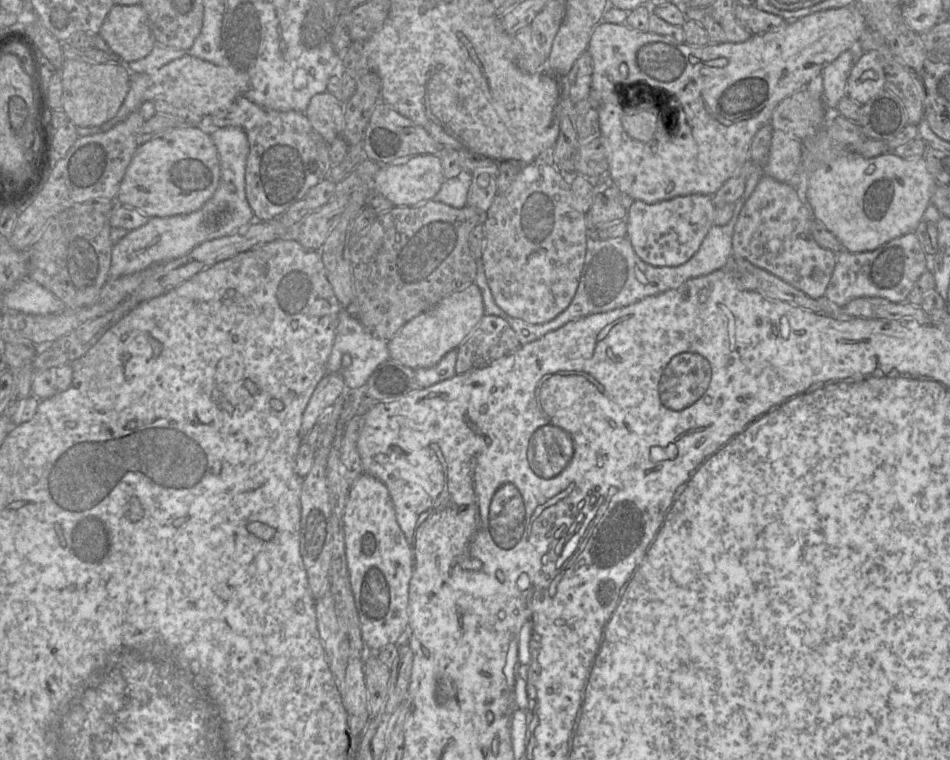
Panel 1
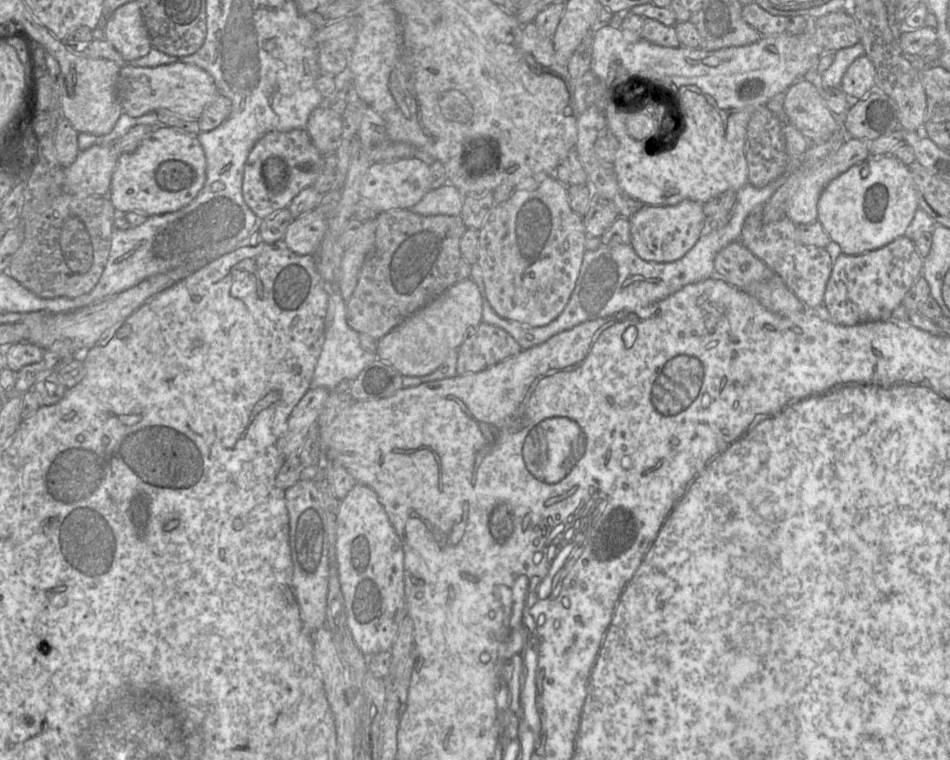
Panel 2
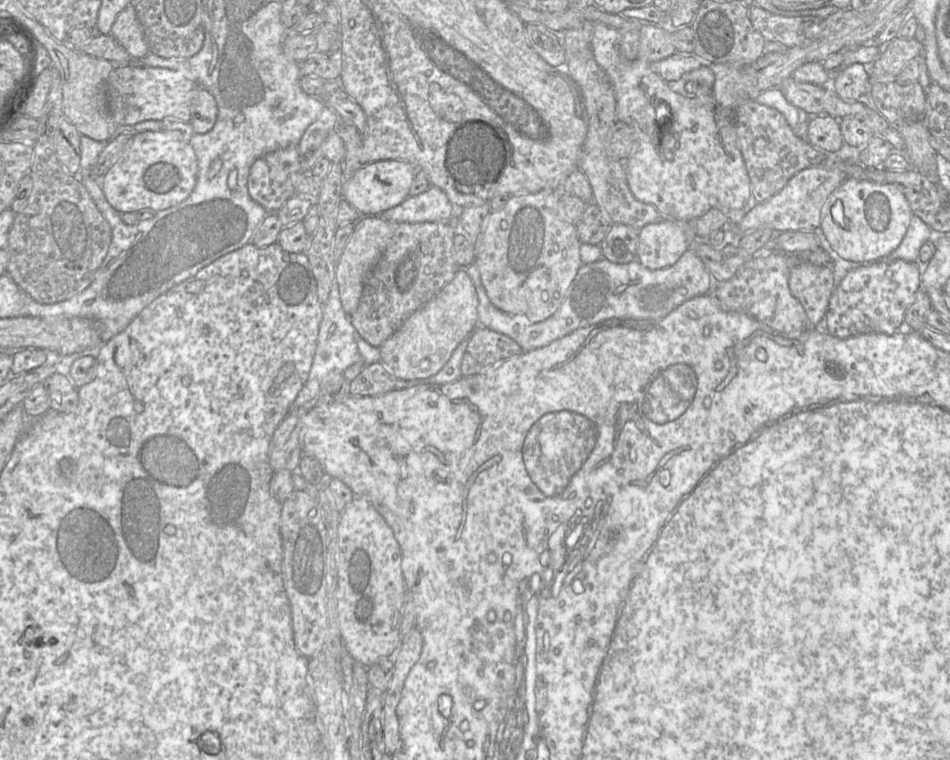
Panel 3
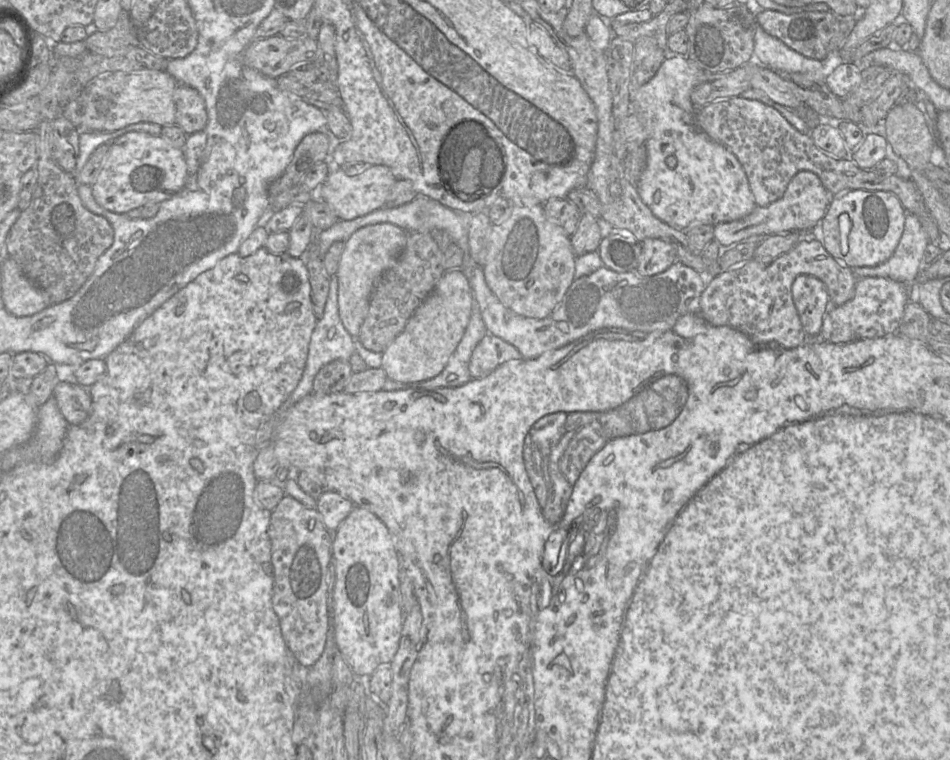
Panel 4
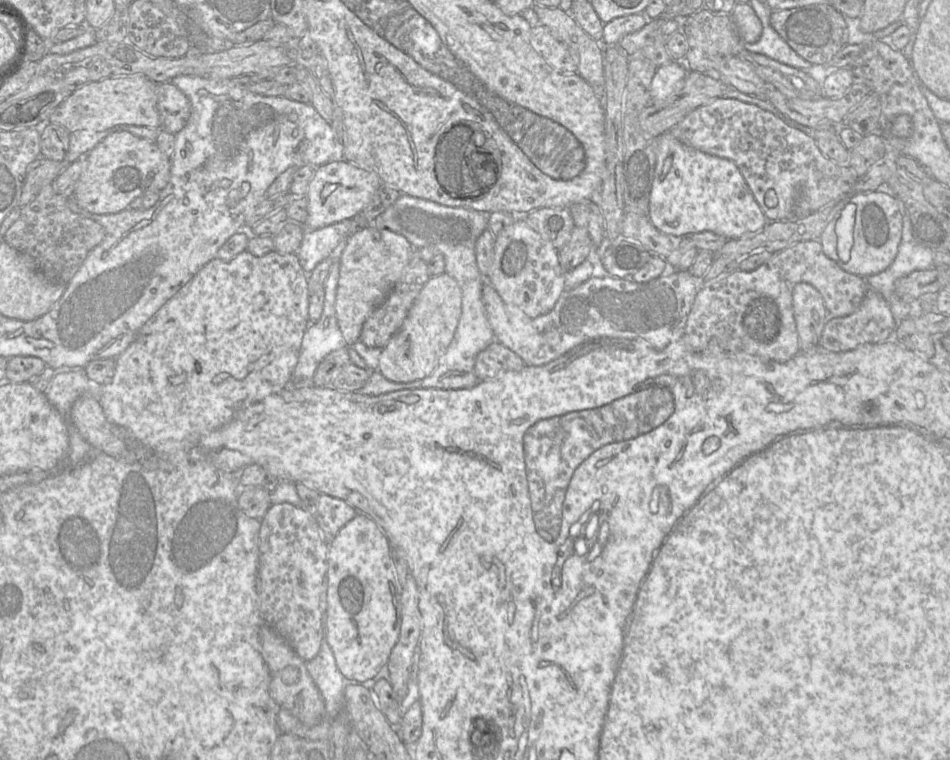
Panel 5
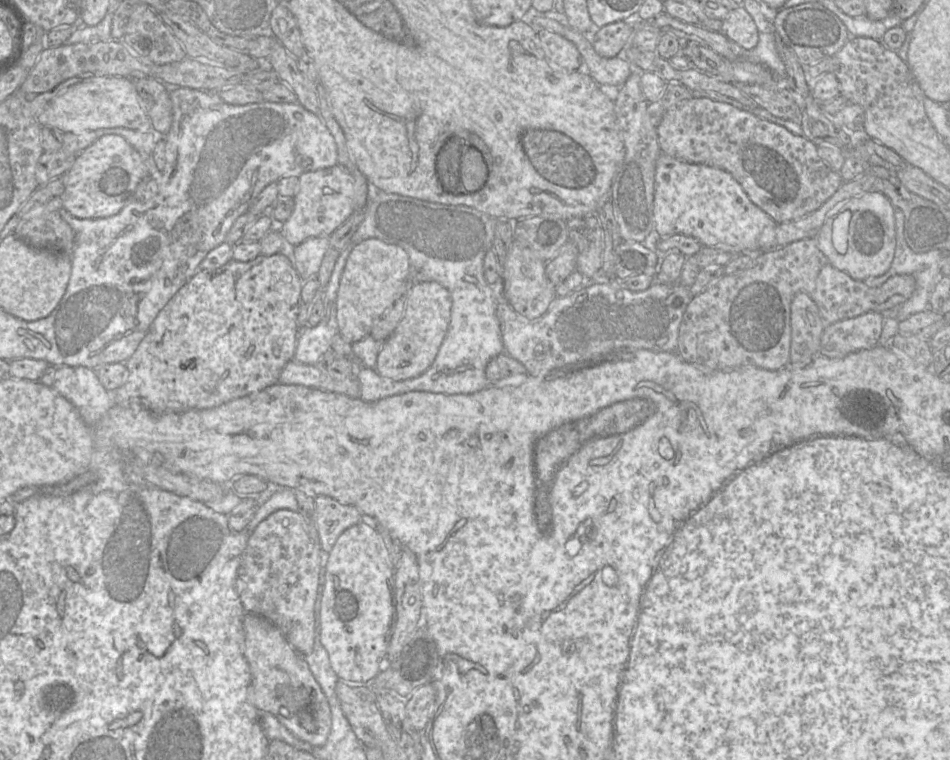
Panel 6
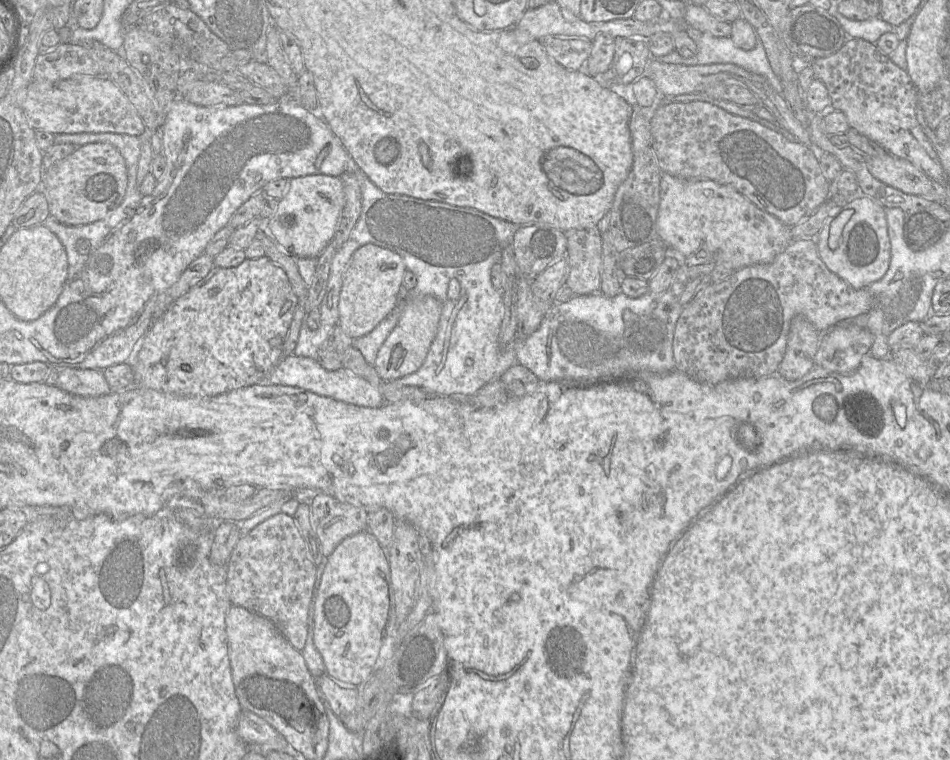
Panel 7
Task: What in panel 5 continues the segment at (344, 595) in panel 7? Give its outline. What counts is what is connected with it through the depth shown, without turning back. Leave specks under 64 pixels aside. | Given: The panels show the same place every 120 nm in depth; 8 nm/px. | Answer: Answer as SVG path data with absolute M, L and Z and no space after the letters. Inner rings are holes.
M358 512L330 541L327 578L324 622L328 643L347 682L364 682L375 677L380 669L387 665L401 627L401 586L397 581L391 557L391 543L373 519Z

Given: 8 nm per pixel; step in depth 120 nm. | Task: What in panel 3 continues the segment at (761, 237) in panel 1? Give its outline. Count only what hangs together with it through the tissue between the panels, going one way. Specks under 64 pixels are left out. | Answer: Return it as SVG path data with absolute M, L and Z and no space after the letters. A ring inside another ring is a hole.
M801 262L791 269L788 285L804 307L810 325L822 326L824 330L825 314L835 288L833 269Z

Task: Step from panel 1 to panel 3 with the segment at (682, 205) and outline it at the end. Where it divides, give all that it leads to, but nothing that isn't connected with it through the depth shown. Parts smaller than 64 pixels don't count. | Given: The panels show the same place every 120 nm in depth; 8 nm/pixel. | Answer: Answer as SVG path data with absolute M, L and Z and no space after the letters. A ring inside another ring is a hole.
M663 219L638 230L637 260L649 269L673 265L697 238L693 221Z

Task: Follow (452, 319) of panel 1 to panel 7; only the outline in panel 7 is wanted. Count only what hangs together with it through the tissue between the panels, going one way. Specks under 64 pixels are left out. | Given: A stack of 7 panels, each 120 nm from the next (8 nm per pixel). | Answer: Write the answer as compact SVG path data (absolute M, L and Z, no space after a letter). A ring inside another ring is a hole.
M433 296L409 298L402 306L401 317L381 346L375 370L384 381L392 381L416 372L424 363L437 334L441 316L441 304Z

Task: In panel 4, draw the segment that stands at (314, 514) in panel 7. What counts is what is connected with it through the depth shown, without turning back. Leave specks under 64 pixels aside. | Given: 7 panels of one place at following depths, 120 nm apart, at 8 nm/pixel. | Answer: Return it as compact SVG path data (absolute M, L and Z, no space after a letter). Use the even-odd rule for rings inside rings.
M324 490L317 500L316 509L324 526L335 532L354 507L354 503L336 491Z

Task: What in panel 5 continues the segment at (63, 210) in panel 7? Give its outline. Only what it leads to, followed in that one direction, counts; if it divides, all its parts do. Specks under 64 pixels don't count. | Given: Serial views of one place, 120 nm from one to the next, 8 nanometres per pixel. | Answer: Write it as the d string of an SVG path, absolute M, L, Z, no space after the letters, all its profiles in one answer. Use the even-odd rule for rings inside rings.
M128 131L108 135L85 154L83 171L76 184L74 197L82 209L93 214L114 214L127 209L130 203L142 197L146 191L160 193L170 178L170 158L161 152L155 142L139 138Z

